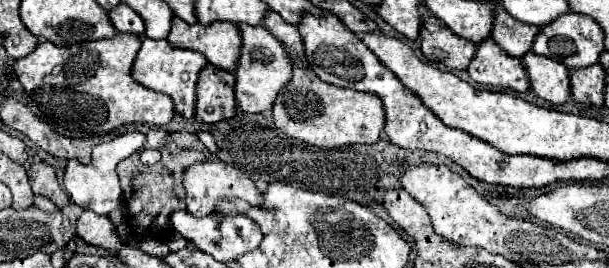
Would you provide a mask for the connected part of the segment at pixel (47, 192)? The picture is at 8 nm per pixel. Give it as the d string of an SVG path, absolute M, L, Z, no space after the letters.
M39 162L39 164L31 164L27 170L33 194L41 194L45 198L49 198L51 202L57 204L57 208L63 208L67 204L67 194L61 190L57 176L53 172L53 166Z

